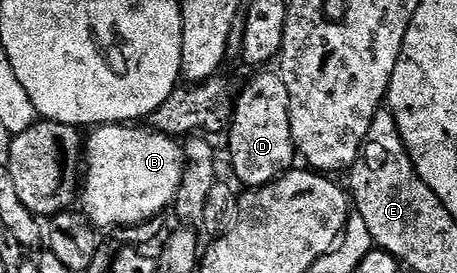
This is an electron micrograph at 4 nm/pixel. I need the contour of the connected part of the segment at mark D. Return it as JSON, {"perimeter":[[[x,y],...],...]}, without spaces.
{"perimeter":[[[259,72],[255,79],[238,95],[235,116],[231,119],[231,166],[244,182],[244,187],[258,188],[274,182],[292,169],[297,162],[297,151],[289,120],[289,88],[278,73]]]}

